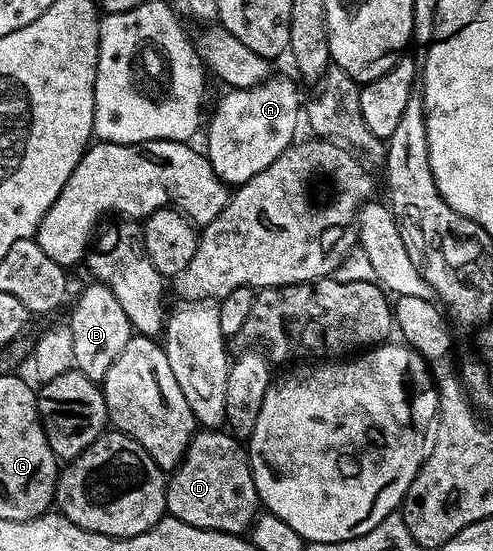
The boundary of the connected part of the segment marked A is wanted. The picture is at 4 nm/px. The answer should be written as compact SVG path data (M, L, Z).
M269 77L263 83L253 87L234 87L225 90L225 95L216 105L212 121L209 125L207 122L206 125L206 131L208 127L206 154L214 173L218 173L222 182L229 185L239 185L250 181L250 177L262 173L262 169L269 167L283 151L292 146L297 138L296 126L299 123L301 126L302 123L302 95L300 99L300 91L296 88L297 80L292 79Z

